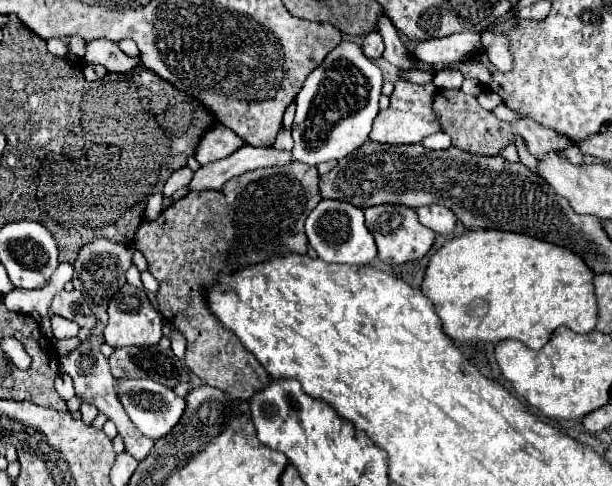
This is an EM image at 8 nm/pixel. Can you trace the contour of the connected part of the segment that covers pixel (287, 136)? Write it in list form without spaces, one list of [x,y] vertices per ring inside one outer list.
[[[283,128],[279,134],[277,134],[277,140],[273,142],[273,148],[275,150],[289,150],[291,148],[291,132],[287,128]]]

